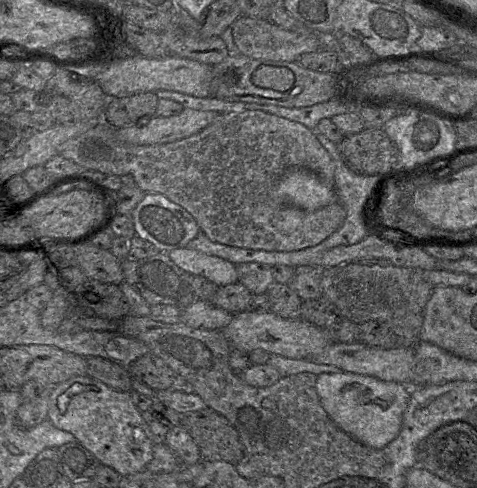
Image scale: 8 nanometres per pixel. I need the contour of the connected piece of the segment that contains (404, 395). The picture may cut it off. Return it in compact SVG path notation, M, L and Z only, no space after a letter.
M350 372L321 373L316 389L333 423L356 441L374 449L384 449L397 437L410 401L410 387L405 384Z

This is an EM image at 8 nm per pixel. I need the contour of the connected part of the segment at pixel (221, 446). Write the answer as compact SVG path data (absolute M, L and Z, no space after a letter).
M214 409L186 414L184 426L197 444L204 462L237 464L245 459L244 445L237 429Z

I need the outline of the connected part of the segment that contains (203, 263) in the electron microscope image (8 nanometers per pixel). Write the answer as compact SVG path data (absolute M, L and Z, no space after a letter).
M188 247L171 250L169 258L182 270L191 275L200 275L218 287L239 282L236 266L217 256Z

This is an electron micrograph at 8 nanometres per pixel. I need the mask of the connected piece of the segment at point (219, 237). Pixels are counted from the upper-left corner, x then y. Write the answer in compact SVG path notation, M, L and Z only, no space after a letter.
M245 110L243 112L230 112L227 114L218 114L215 120L200 132L183 139L154 145L133 145L126 144L116 137L116 129L100 120L94 127L85 133L71 138L60 146L59 154L67 159L74 161L81 170L97 170L104 173L123 176L131 174L134 177L135 184L146 193L160 193L166 196L172 202L178 204L190 213L196 220L201 232L203 232L211 241L228 246L239 247L250 250L290 252L302 250L320 244L331 234L338 230L346 218L345 209L336 201L330 205L317 210L305 210L296 206L279 204L273 199L273 185L278 176L286 169L291 167L303 167L316 173L322 180L334 179L335 165L327 150L321 145L313 131L305 125L274 115L261 110Z

